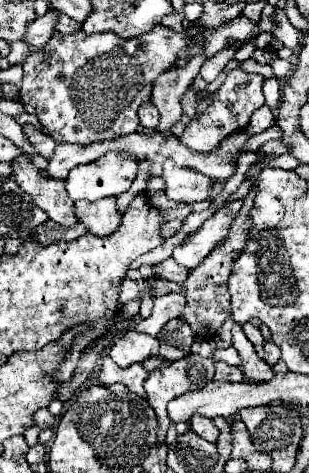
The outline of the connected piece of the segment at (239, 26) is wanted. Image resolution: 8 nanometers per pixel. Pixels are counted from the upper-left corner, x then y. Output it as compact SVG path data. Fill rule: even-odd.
M236 16L216 28L190 22L178 32L158 24L150 32L130 40L122 40L112 32L86 34L78 30L66 36L54 32L50 42L40 52L30 54L22 64L22 102L36 108L38 120L50 130L56 142L92 144L114 140L138 130L136 112L150 100L156 78L178 64L194 38L200 36L206 58L212 58L230 40L246 42L256 26L258 22ZM46 54L50 54L50 58L46 58Z

